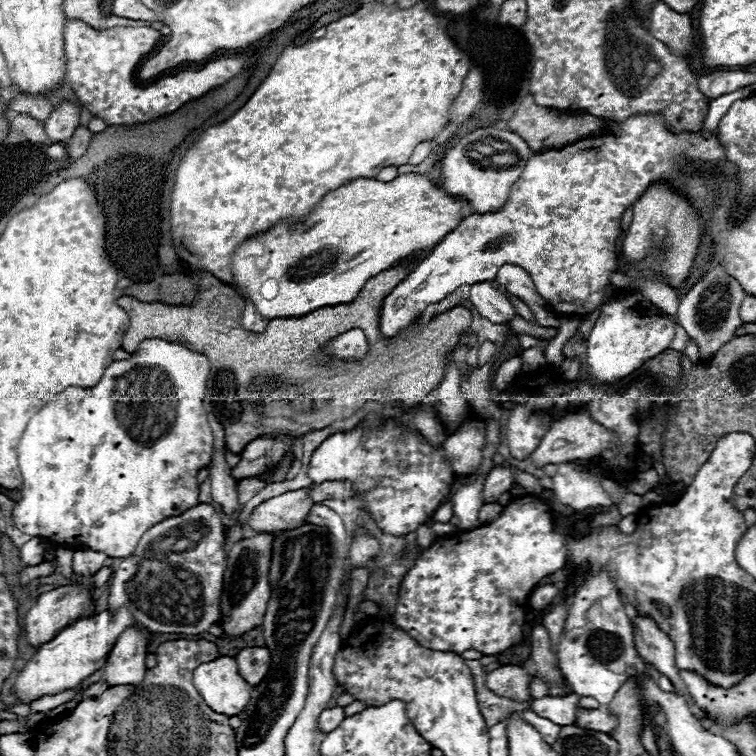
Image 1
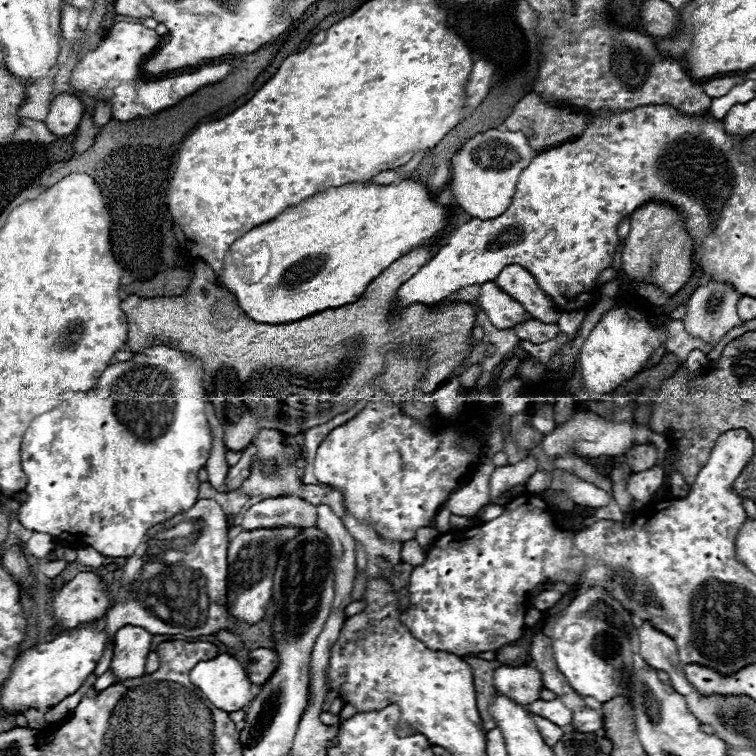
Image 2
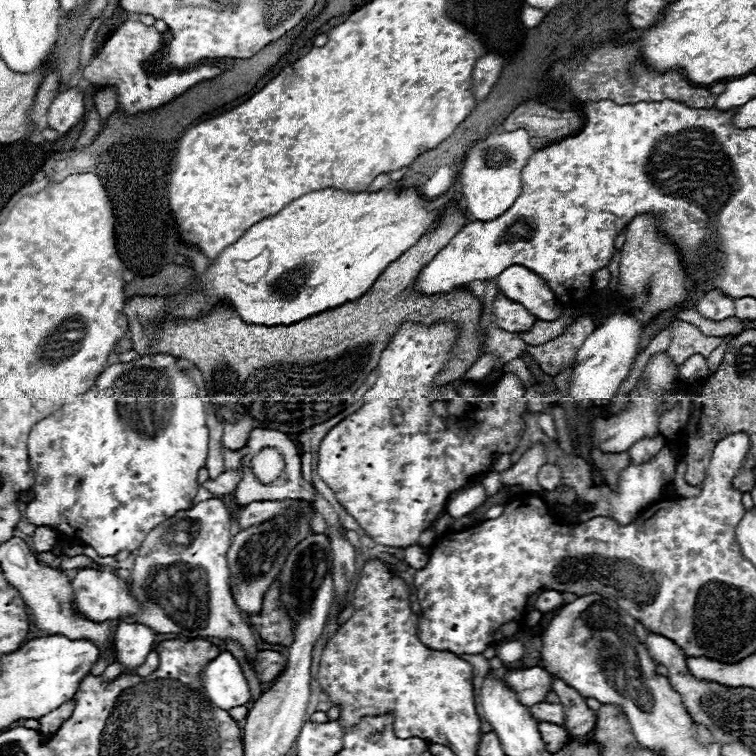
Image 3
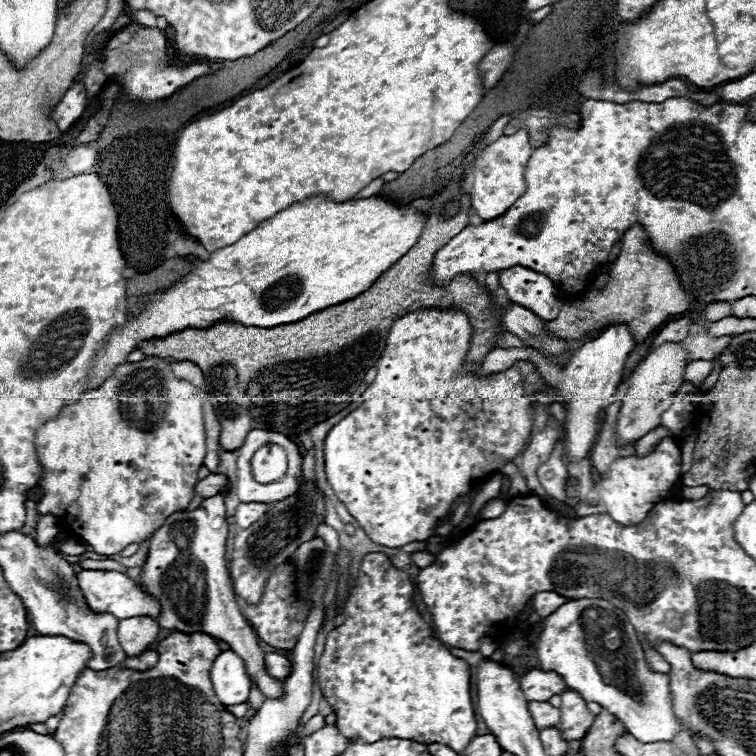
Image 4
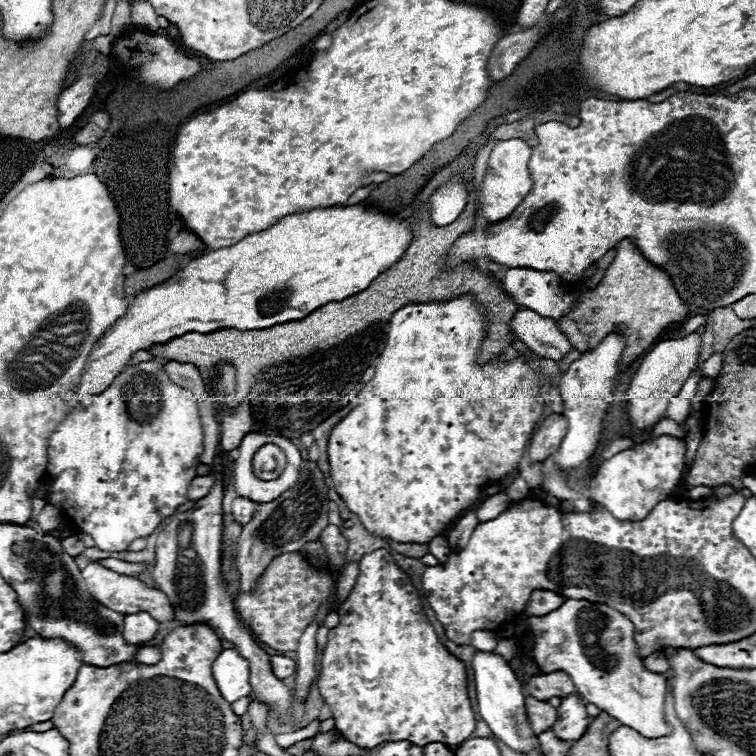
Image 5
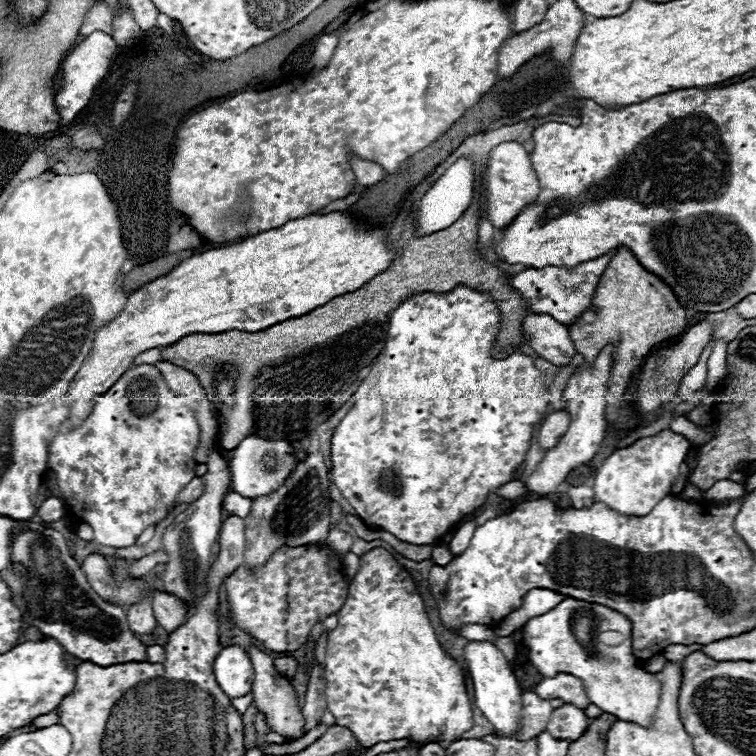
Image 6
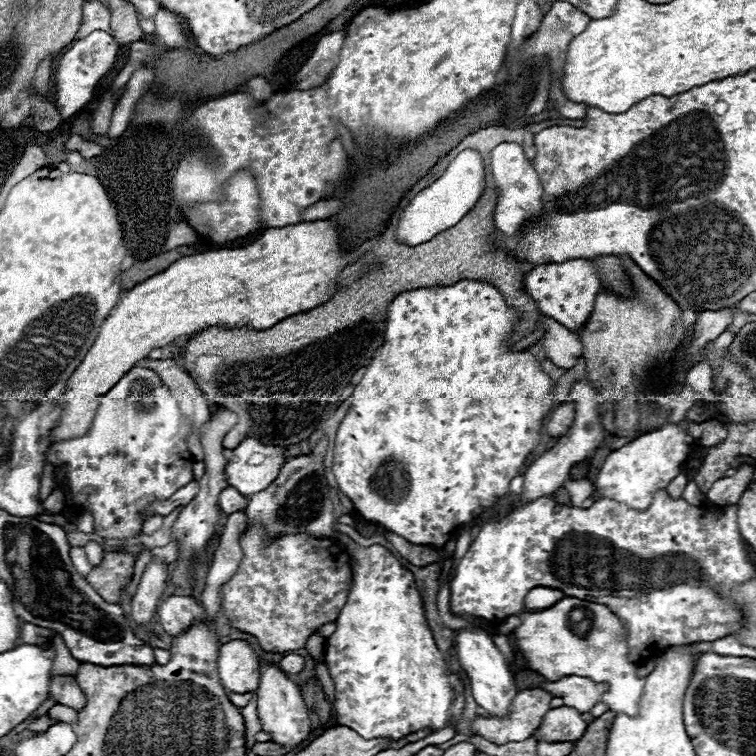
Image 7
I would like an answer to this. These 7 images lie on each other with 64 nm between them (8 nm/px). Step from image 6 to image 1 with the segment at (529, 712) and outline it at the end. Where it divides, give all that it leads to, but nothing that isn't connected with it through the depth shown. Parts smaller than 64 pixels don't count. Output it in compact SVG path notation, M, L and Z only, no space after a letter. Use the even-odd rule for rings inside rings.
M568 694L562 698L538 698L532 700L532 710L542 716L550 718L550 722L558 722L558 726L568 726L576 722L576 710L578 710L580 698L576 694Z

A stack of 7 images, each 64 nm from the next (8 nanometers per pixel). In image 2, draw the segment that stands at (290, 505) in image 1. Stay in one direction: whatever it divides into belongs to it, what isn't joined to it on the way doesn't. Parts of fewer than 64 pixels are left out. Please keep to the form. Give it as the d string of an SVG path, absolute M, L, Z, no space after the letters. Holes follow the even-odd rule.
M294 496L262 500L246 510L242 518L242 528L258 530L262 526L316 526L316 506Z

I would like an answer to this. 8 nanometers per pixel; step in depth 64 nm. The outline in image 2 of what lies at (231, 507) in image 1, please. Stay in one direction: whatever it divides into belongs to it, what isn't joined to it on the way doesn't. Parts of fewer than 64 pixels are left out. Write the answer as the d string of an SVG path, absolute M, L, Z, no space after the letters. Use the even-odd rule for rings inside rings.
M216 438L212 440L212 450L210 450L210 458L206 462L206 470L208 470L208 482L216 490L220 490L224 486L224 480L230 470L230 466L226 464L226 458L224 458L226 450L228 448L224 446L222 440L216 440Z

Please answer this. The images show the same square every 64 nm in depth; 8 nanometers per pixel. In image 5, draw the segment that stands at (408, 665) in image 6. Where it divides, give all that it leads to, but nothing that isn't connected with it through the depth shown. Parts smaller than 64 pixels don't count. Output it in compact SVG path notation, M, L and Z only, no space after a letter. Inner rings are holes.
M380 548L360 560L358 580L338 610L340 624L328 632L328 642L320 660L318 690L332 710L336 728L360 748L374 748L384 740L410 740L418 746L442 742L460 746L476 728L476 718L468 698L468 674L462 660L452 656L438 640L434 628L422 612L418 590L412 586L388 550Z

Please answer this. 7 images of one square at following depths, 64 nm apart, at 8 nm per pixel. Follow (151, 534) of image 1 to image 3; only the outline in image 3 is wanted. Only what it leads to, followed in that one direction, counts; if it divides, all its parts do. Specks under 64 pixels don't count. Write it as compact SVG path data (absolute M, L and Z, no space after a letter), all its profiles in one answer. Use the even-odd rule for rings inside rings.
M216 498L198 502L190 510L180 510L150 530L138 548L138 556L130 568L130 578L126 580L130 596L140 602L142 610L134 616L114 620L110 638L114 639L120 620L142 622L156 634L182 634L188 638L216 636L222 640L236 640L248 652L248 660L252 662L258 652L256 640L234 604L228 582L226 552L230 548L230 538L228 508Z

